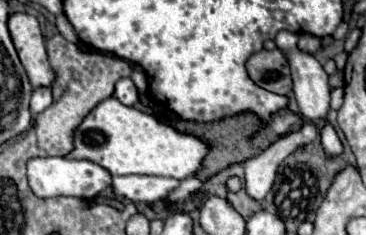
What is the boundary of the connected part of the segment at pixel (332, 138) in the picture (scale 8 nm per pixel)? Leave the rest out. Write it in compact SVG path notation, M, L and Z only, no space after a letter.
M326 125L326 127L322 127L320 133L322 133L322 145L324 145L328 157L340 155L340 153L342 153L342 143L340 143L336 131L334 131L330 125Z

